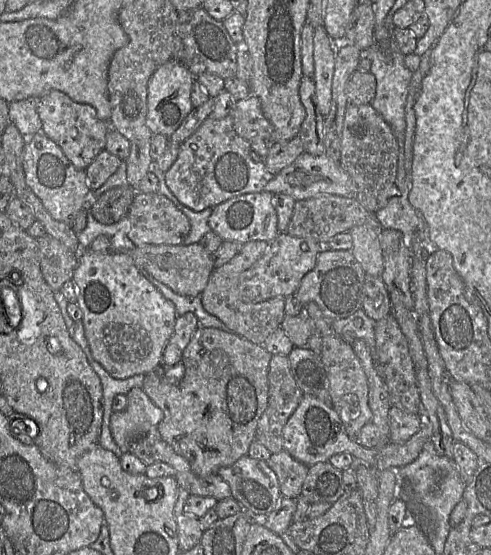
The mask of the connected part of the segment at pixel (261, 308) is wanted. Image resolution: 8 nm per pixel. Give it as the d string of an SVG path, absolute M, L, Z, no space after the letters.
M250 241L243 244L238 254L229 262L214 268L206 288L200 294L204 309L220 319L227 330L258 345L264 345L267 338L280 328L286 316L285 299L273 298L263 302L251 302L243 299L239 291L239 280L241 274L264 254L268 244L265 241Z

